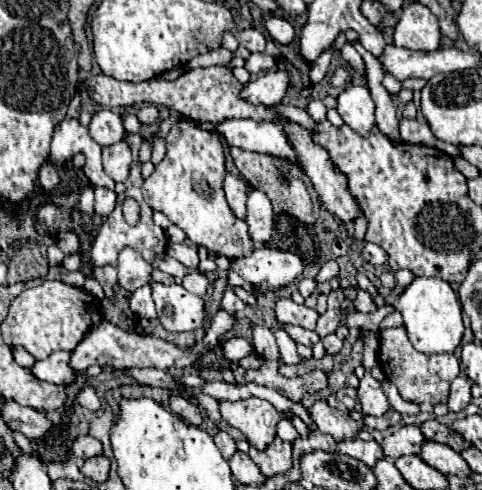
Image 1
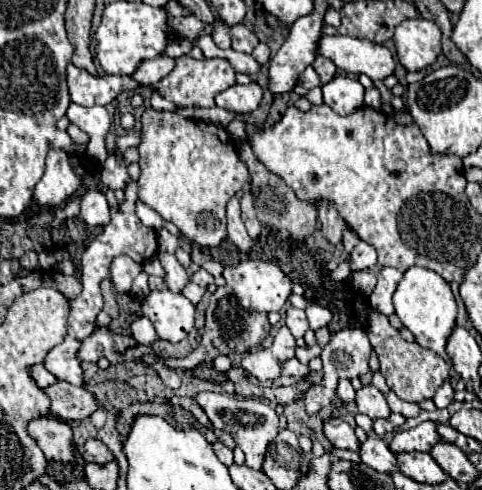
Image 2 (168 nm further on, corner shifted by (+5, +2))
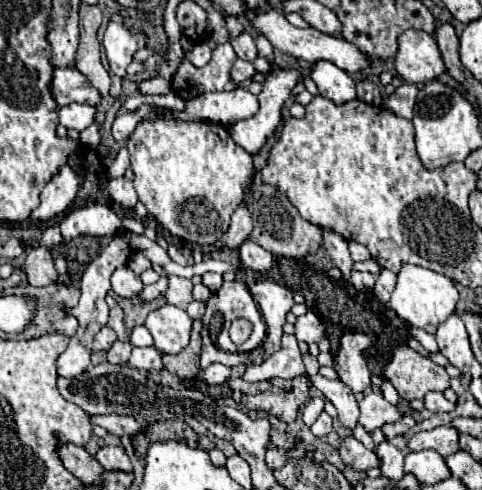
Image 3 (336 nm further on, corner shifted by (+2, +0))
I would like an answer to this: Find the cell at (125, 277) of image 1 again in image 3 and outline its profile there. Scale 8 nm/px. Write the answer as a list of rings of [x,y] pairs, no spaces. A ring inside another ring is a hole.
[[[126,265],[124,267],[118,267],[114,273],[112,273],[112,291],[120,297],[136,297],[140,291],[142,291],[142,281],[138,275],[134,275],[132,269],[128,269]]]

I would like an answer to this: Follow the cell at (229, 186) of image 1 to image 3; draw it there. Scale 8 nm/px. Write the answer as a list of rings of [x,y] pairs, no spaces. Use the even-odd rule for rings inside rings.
[[[244,241],[240,247],[240,261],[242,265],[246,265],[252,271],[260,271],[266,273],[274,267],[274,255],[270,255],[266,249],[262,249],[258,243],[252,241]]]

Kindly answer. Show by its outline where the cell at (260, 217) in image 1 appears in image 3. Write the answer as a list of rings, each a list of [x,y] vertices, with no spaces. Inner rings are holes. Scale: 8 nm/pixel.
[[[240,205],[234,215],[232,215],[232,221],[230,221],[230,227],[228,231],[222,235],[220,243],[230,247],[230,249],[238,249],[246,237],[250,235],[252,231],[252,217],[250,217],[250,211],[246,209],[246,205]]]

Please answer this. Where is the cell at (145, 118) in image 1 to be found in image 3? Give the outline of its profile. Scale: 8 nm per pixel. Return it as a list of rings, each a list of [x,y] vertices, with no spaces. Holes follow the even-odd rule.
[[[154,77],[154,79],[148,79],[148,81],[142,81],[138,85],[140,93],[146,93],[146,95],[166,95],[172,89],[172,81],[170,79],[162,79],[162,77]]]

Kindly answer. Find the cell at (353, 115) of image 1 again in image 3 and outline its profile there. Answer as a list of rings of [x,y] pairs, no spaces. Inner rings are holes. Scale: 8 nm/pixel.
[[[314,61],[310,67],[310,79],[318,85],[318,91],[322,97],[334,101],[334,103],[346,103],[350,99],[356,99],[356,83],[350,79],[350,75],[342,69],[338,69],[330,61]]]

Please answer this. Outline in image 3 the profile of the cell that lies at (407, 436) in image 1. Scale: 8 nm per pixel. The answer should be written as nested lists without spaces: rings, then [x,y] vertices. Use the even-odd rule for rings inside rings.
[[[442,425],[442,427],[436,427],[432,431],[416,433],[410,439],[408,445],[410,445],[412,451],[434,449],[442,457],[448,457],[448,455],[452,455],[452,453],[456,453],[460,449],[460,445],[458,445],[458,431],[454,427],[450,427],[450,425]]]

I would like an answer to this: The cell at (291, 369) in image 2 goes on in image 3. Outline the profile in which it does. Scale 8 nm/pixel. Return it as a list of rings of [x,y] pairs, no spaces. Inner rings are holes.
[[[322,375],[308,377],[308,379],[336,407],[340,423],[346,429],[354,429],[356,423],[358,423],[358,403],[356,403],[352,391],[340,379],[338,381],[330,381],[330,379],[322,377]]]

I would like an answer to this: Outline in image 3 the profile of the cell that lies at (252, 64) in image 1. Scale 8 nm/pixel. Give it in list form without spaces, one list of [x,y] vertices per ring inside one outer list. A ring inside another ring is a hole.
[[[236,59],[234,67],[232,67],[232,71],[230,71],[232,81],[234,81],[236,85],[240,85],[240,83],[252,79],[252,75],[254,75],[254,67],[252,67],[252,63],[246,63],[246,61],[242,61],[242,59]]]

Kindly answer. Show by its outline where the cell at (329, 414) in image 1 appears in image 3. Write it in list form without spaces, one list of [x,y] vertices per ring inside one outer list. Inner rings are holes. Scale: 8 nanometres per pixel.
[[[346,437],[346,439],[342,441],[340,457],[342,457],[344,465],[352,467],[354,471],[368,471],[368,469],[380,465],[380,459],[376,457],[376,453],[370,451],[370,449],[366,449],[366,447],[364,447],[358,439],[354,439],[354,437]]]

